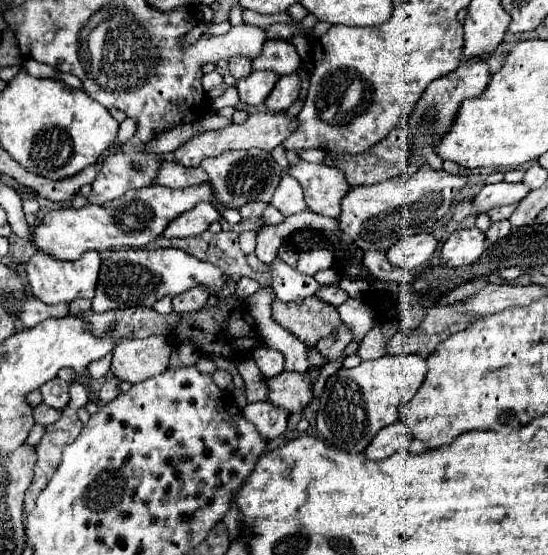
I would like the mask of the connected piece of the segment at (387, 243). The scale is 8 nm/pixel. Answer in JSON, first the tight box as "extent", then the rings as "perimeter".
{"extent":[336,166,468,250],"perimeter":[[[422,166],[416,174],[394,176],[378,184],[350,188],[342,198],[342,212],[336,218],[338,228],[348,236],[360,250],[388,250],[398,240],[430,230],[438,220],[442,220],[452,204],[456,194],[464,188],[468,176],[448,174],[444,170],[436,172],[430,166]]]}

